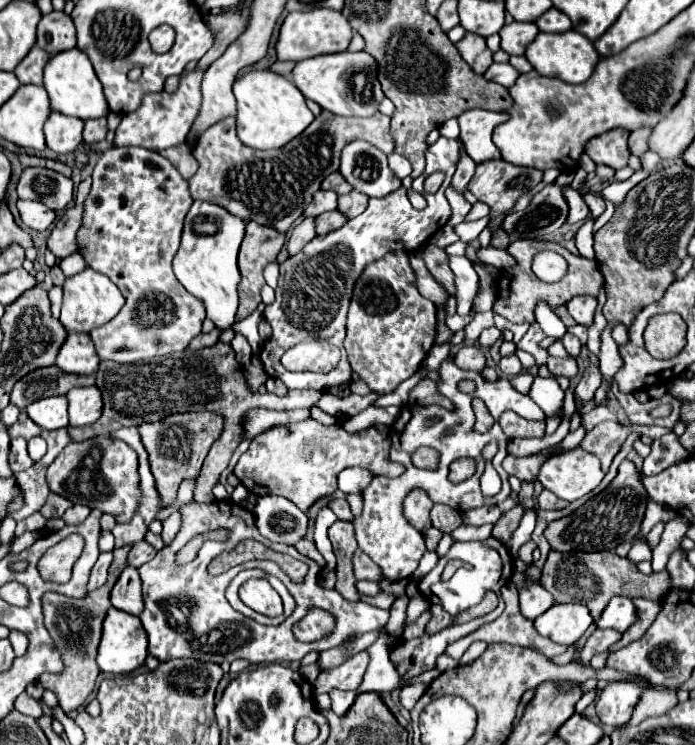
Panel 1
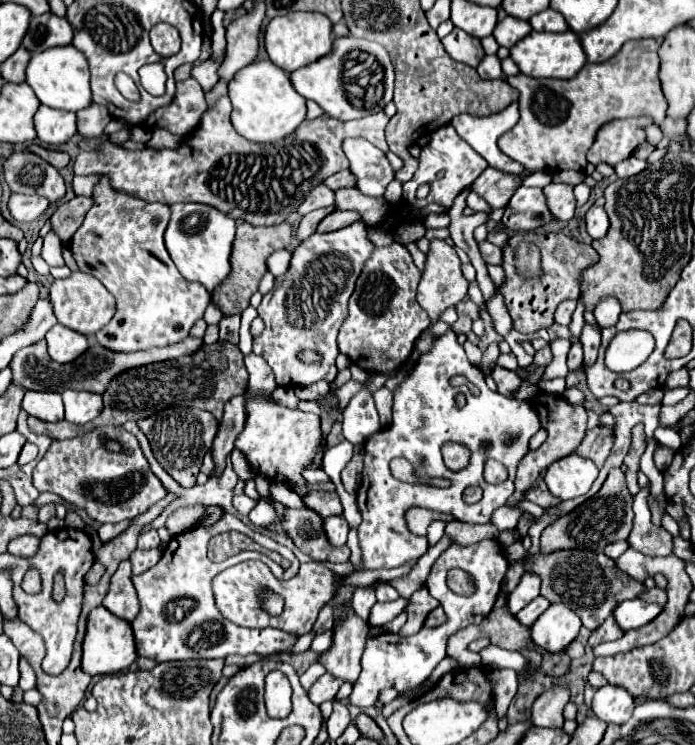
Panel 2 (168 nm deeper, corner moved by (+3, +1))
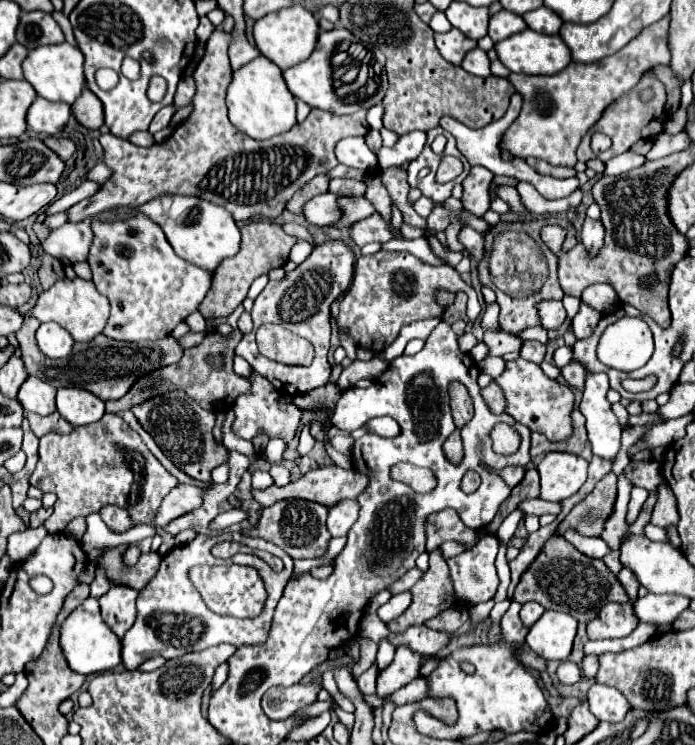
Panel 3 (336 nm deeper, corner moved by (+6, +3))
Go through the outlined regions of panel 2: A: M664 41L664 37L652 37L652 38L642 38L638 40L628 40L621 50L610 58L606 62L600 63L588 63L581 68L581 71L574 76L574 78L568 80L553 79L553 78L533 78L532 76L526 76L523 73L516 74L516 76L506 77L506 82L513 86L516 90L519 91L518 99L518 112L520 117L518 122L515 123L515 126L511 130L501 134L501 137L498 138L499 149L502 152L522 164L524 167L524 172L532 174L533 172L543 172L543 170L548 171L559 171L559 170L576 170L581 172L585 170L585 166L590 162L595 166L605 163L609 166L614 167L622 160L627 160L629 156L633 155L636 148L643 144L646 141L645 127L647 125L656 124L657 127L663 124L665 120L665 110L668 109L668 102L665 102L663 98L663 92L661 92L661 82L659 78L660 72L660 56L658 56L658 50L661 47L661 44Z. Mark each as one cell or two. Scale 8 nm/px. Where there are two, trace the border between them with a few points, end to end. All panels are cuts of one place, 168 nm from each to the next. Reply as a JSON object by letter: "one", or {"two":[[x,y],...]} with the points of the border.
{"A":{"two":[[652,122],[647,116],[608,121],[596,132],[586,152],[588,161]]}}

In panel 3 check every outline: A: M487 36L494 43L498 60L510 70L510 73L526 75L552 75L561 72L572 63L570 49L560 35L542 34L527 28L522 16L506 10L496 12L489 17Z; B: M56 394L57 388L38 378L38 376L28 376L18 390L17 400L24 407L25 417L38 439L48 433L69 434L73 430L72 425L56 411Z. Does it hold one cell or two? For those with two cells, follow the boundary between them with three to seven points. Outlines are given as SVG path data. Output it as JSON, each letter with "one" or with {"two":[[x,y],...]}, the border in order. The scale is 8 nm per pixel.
{"A":{"two":[[526,28],[510,35],[495,42]]},"B":{"two":[[56,411],[46,415],[40,415],[35,412],[25,413]]}}

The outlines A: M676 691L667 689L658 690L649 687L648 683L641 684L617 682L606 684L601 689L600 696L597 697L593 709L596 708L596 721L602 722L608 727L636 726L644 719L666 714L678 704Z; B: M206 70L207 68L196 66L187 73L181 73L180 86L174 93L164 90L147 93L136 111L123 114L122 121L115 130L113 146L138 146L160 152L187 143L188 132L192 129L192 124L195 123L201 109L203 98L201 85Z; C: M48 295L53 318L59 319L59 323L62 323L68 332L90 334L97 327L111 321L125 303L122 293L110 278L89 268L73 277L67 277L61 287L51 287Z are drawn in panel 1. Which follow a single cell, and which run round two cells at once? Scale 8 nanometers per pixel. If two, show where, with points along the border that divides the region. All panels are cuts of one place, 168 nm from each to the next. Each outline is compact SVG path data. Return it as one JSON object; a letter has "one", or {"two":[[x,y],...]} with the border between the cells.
{"A":{"two":[[648,687],[644,686],[641,689],[638,701],[626,723],[627,725]]},"B":"one","C":{"two":[[61,287],[62,305],[59,318]]}}

